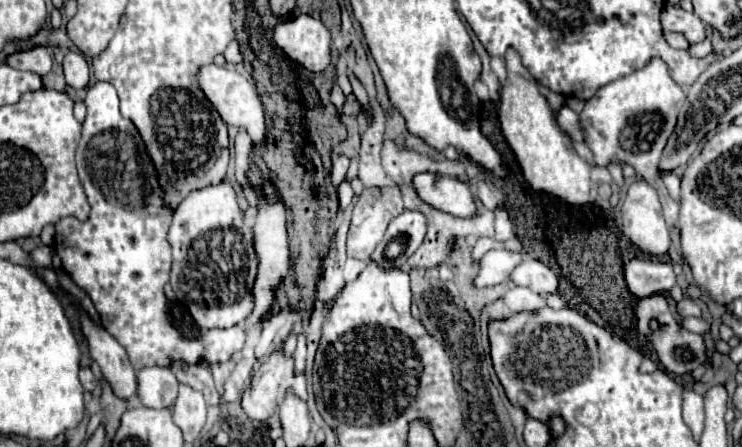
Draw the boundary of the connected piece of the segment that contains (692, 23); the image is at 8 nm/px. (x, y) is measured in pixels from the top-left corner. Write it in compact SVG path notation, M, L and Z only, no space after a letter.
M667 4L661 12L661 26L665 32L679 32L689 44L699 44L707 38L705 24L693 12L685 12L681 6Z

